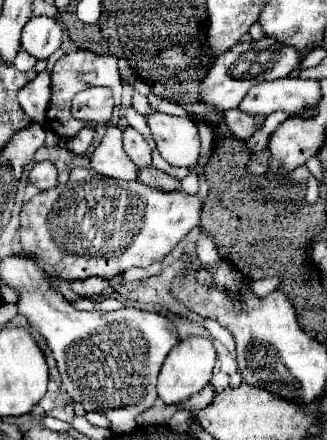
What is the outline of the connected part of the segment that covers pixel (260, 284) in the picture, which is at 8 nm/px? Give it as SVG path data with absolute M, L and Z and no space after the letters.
M275 276L275 278L263 278L263 280L253 280L251 284L251 288L253 288L253 292L257 294L257 296L267 296L271 290L275 290L277 286L279 286L279 282L281 282L281 276Z

